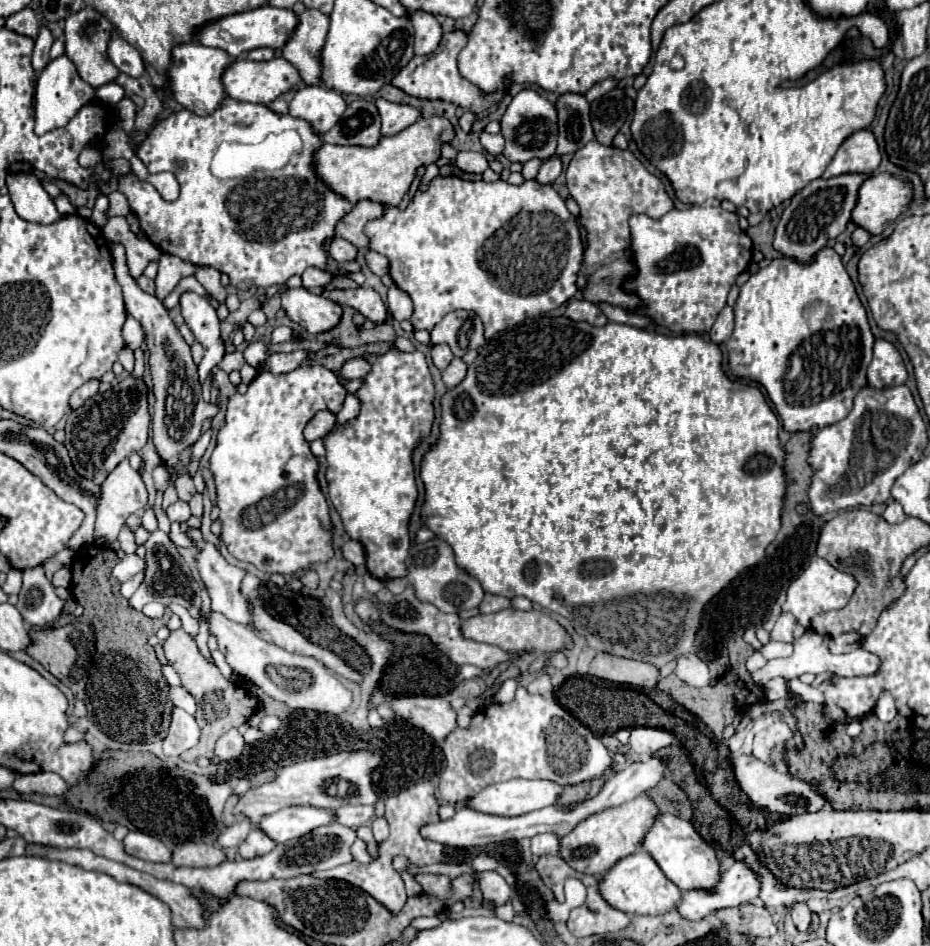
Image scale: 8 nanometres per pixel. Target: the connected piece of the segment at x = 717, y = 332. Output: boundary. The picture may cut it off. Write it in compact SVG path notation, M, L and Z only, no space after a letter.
M726 305L720 311L720 315L718 315L718 319L710 331L710 339L714 343L724 343L724 341L728 341L732 331L734 331L734 309L730 305Z

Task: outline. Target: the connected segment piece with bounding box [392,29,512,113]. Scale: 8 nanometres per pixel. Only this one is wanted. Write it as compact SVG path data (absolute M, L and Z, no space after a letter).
M456 29L456 31L450 31L442 37L440 45L436 51L432 51L430 55L416 55L400 73L398 77L394 77L392 85L402 89L404 93L412 95L412 97L420 97L420 99L442 99L442 101L450 101L458 107L464 107L472 113L484 113L488 107L492 105L498 105L500 99L504 97L504 93L510 89L512 85L512 79L510 77L504 77L502 79L502 85L494 91L494 93L482 93L482 89L478 89L476 85L472 85L470 81L466 81L458 67L456 67L456 57L458 53L464 49L468 41L468 33L462 31L462 29Z

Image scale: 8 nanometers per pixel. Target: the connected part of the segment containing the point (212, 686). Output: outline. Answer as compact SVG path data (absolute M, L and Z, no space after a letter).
M182 627L172 631L170 637L164 641L164 653L166 653L166 659L170 661L170 665L176 669L176 673L180 675L182 679L182 685L186 691L190 691L198 703L198 713L200 717L196 717L200 729L202 729L202 735L200 735L200 743L190 749L184 759L186 761L196 761L198 757L208 757L212 759L214 757L214 745L216 741L230 729L238 729L242 723L246 723L256 711L258 711L258 697L252 695L250 691L246 691L244 687L228 681L220 669L208 661L192 635L188 635Z

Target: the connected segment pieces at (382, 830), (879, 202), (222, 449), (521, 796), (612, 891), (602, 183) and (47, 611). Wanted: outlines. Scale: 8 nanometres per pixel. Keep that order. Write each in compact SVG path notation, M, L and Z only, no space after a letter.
M374 817L372 829L374 829L374 839L376 839L378 843L388 837L388 821L386 821L384 817Z
M880 173L880 175L868 177L860 187L858 205L852 211L852 221L864 227L870 235L880 235L890 223L896 221L896 217L900 217L910 207L912 195L914 195L914 185L906 177L900 177L894 173Z
M300 365L298 369L282 375L260 371L244 395L236 393L228 401L226 425L218 433L218 445L210 457L210 467L216 479L222 541L236 559L256 565L256 569L262 573L286 575L312 563L326 563L334 557L330 507L316 479L320 465L304 437L304 427L318 411L338 413L342 409L344 397L346 389L338 383L330 369L322 365Z
M510 779L482 789L468 801L468 807L490 815L524 815L546 805L554 805L564 791L556 781L546 779Z
M638 849L634 855L620 859L600 881L600 895L614 907L628 915L658 915L670 913L682 901L682 891L662 873L654 857L644 849Z
M590 141L586 147L578 149L566 169L568 193L576 199L580 207L580 225L586 229L588 245L582 255L582 265L578 273L578 291L590 303L606 303L612 307L622 307L624 311L638 311L644 301L624 289L628 279L638 275L638 267L632 259L630 249L630 215L644 213L652 219L662 219L674 201L666 193L660 177L650 173L630 151L618 147L606 147L598 141Z
M40 565L34 569L22 569L22 577L24 581L16 609L22 613L28 625L50 627L62 613L64 601L56 595L54 585L46 579Z

